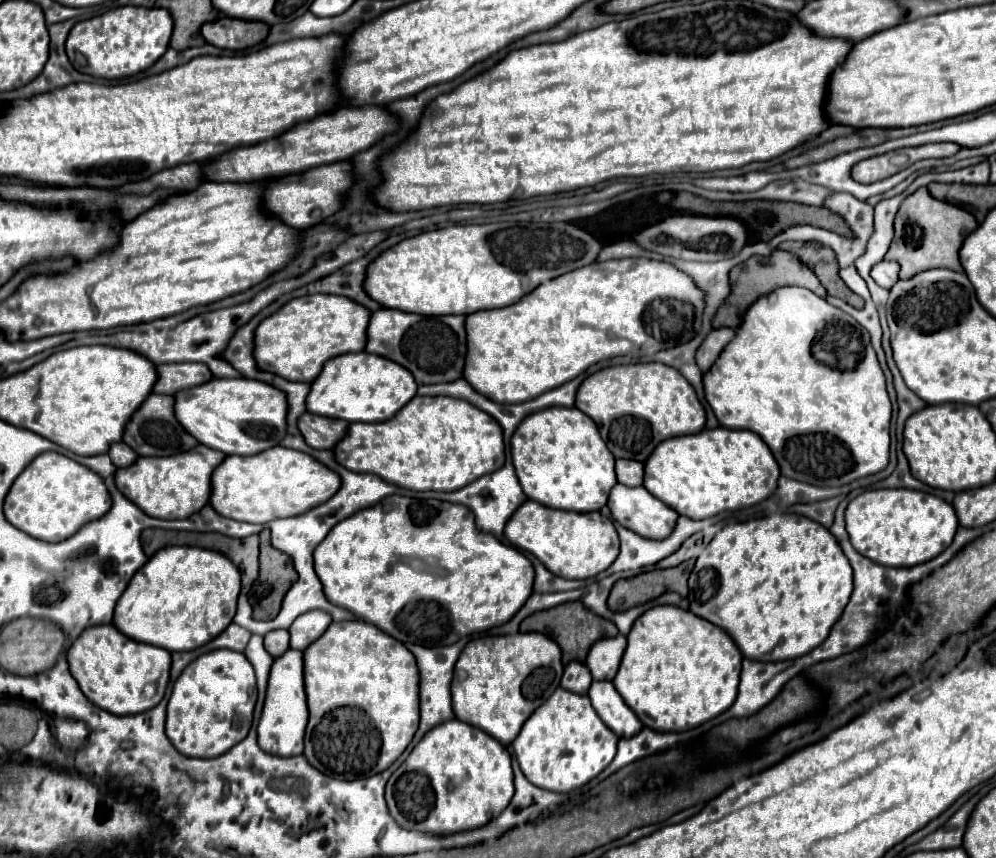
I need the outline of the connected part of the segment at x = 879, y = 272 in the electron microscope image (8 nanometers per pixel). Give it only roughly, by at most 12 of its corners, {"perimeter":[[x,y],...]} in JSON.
{"perimeter":[[879,262],[871,278],[881,288],[891,288],[899,280],[897,262]]}

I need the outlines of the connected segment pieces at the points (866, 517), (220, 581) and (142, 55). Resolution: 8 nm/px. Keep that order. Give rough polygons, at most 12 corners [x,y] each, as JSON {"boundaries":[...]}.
{"boundaries":[[[907,488],[859,494],[845,520],[875,564],[913,568],[951,544],[951,504]],[[159,550],[115,606],[127,638],[193,650],[231,624],[237,566]],[[121,6],[77,22],[75,70],[117,80],[169,48],[171,14]]]}

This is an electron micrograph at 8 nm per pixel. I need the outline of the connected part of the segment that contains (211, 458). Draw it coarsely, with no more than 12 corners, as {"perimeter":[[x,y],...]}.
{"perimeter":[[197,446],[115,472],[147,516],[186,519],[209,504],[227,458]]}

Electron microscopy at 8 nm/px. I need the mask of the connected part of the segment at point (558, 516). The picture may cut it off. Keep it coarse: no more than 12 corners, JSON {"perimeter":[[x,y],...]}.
{"perimeter":[[531,500],[505,526],[555,576],[607,570],[619,538],[599,512]]}

